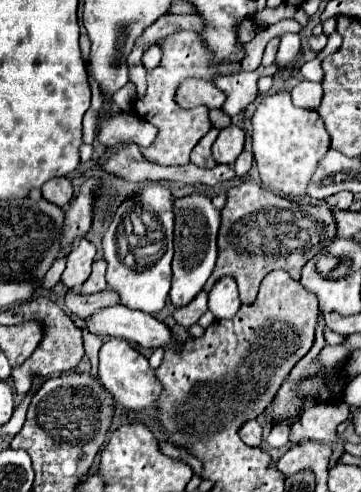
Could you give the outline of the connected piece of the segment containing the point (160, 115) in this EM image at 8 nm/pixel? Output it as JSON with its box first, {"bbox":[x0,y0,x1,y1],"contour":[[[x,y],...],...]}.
{"bbox":[134,31,220,165],"contour":[[[178,31],[164,39],[160,47],[162,63],[160,67],[148,71],[146,95],[134,103],[134,113],[158,127],[158,139],[148,149],[142,149],[142,153],[146,159],[158,165],[186,165],[190,161],[190,151],[212,129],[212,123],[208,119],[208,107],[194,107],[192,111],[184,111],[174,99],[176,87],[186,77],[212,77],[220,73],[220,67],[210,65],[212,51],[208,51],[204,37],[196,31]]]}

